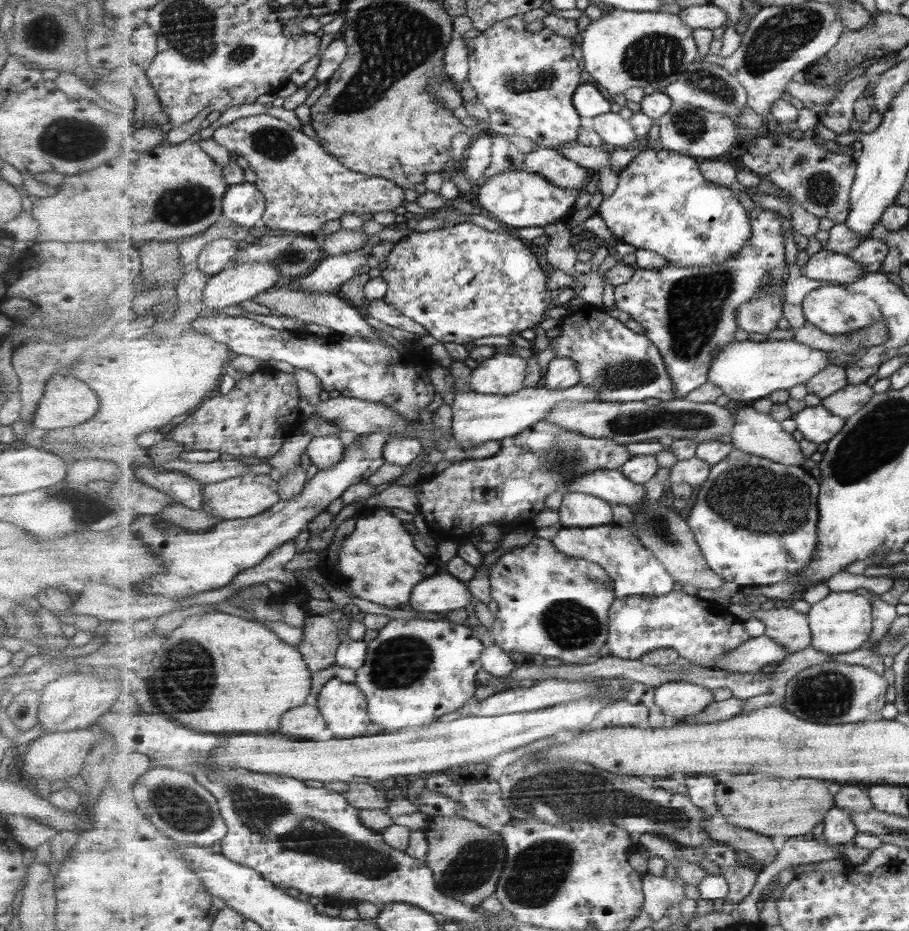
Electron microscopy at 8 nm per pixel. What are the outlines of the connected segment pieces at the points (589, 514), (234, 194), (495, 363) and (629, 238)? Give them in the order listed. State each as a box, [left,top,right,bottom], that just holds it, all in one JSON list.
[[560,492,613,527],[223,182,266,230],[468,353,527,395],[597,149,750,268]]

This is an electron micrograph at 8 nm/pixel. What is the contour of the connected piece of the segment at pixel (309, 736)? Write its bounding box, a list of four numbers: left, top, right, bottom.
[281,706,334,741]

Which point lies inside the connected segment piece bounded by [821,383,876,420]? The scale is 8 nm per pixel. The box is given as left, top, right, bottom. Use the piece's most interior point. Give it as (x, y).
(849, 401)

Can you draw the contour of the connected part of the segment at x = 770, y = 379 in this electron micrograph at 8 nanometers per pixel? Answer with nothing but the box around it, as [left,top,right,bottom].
[709,338,831,403]

